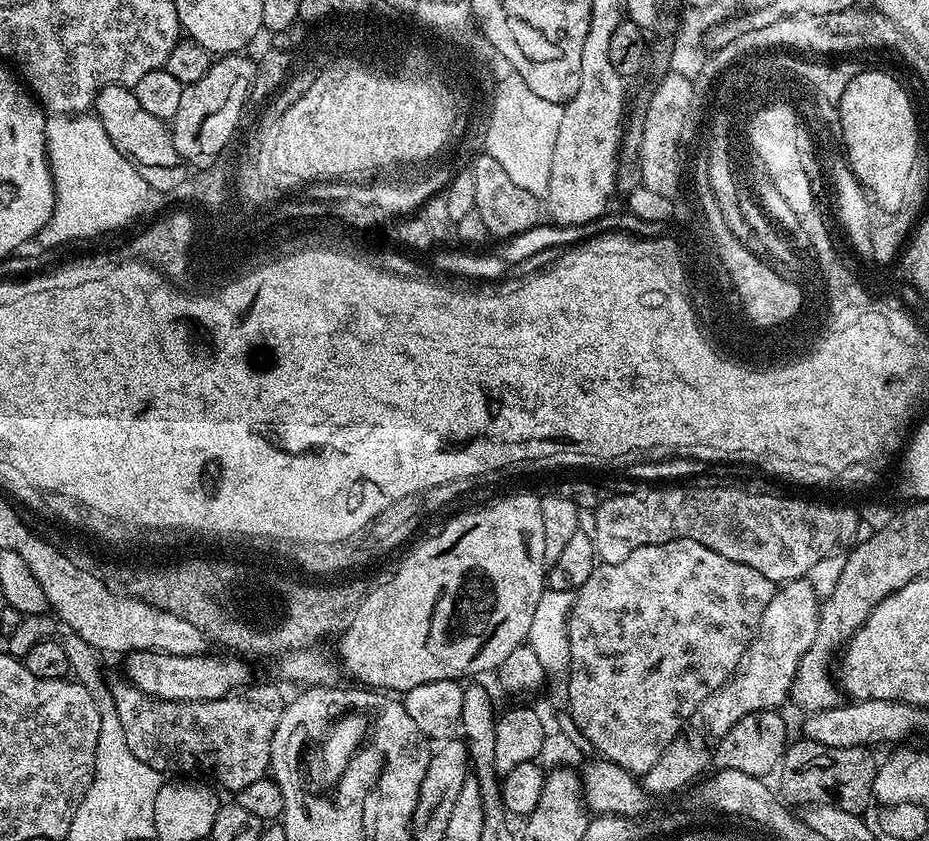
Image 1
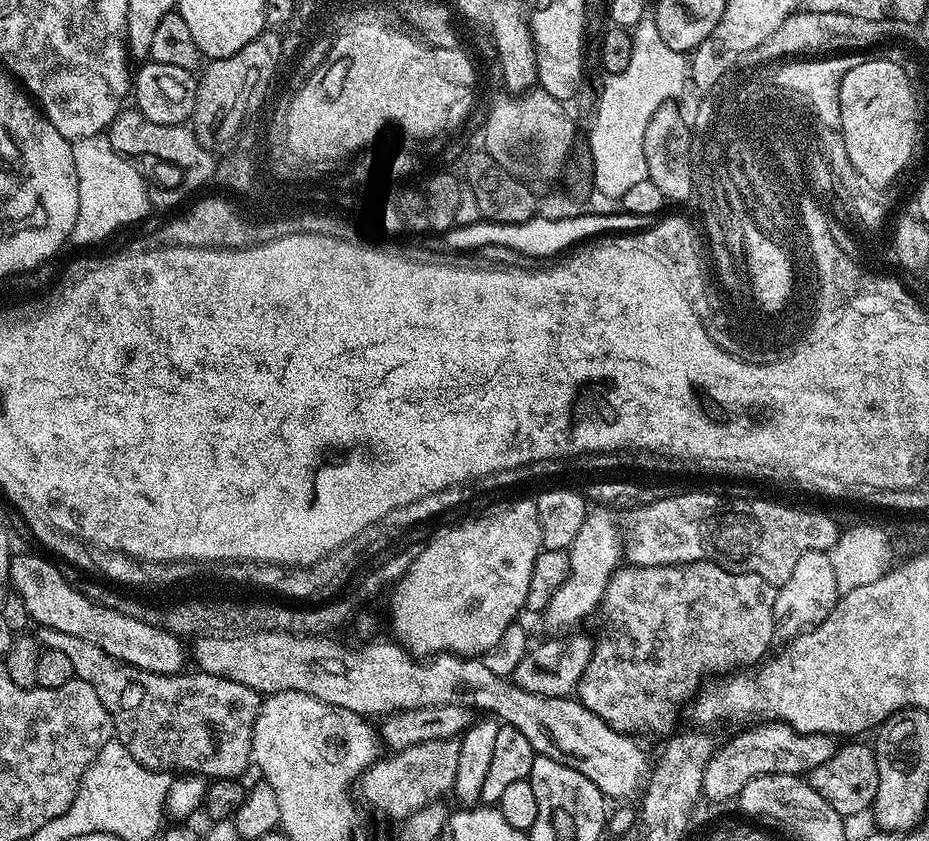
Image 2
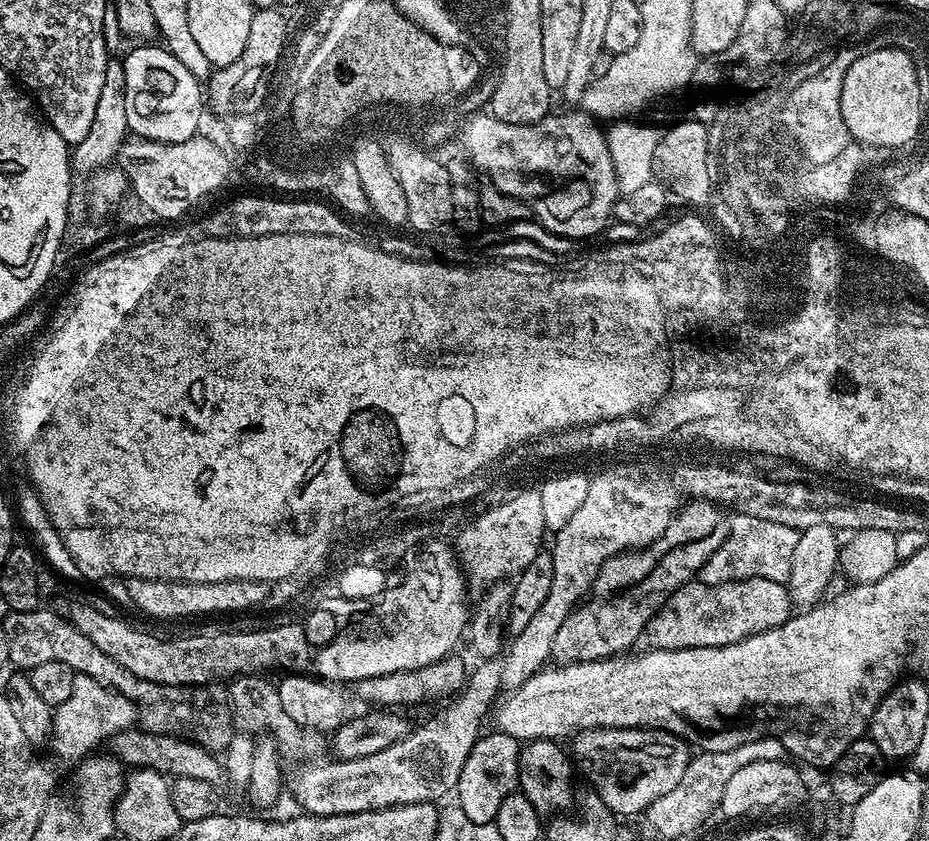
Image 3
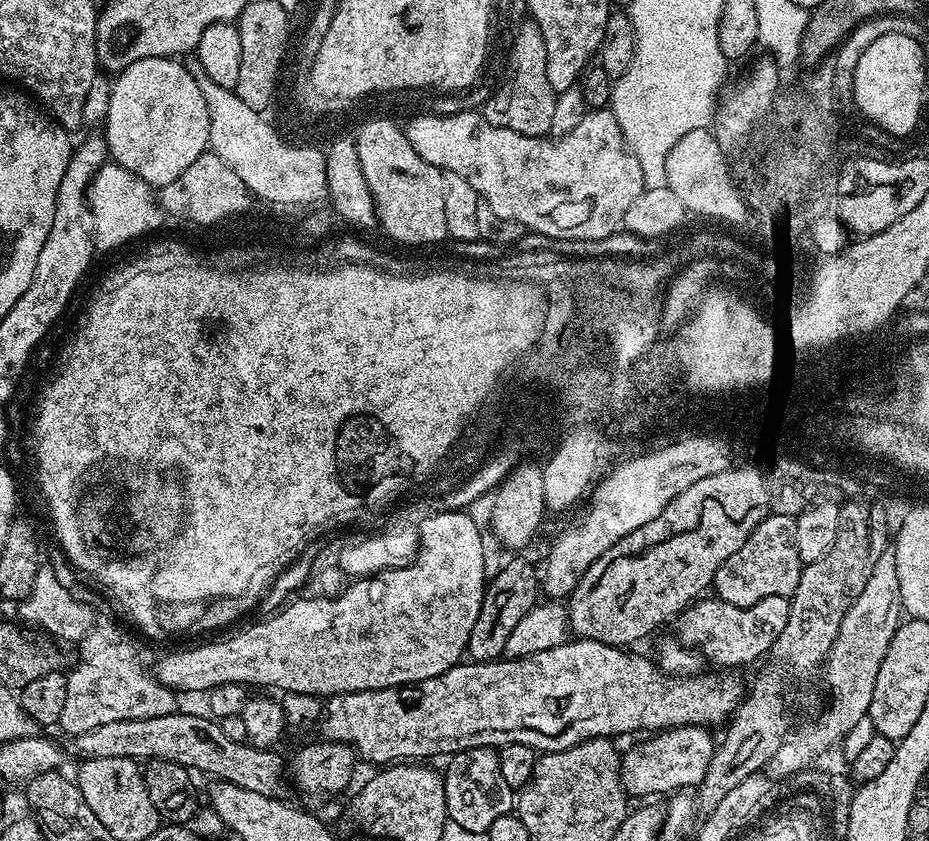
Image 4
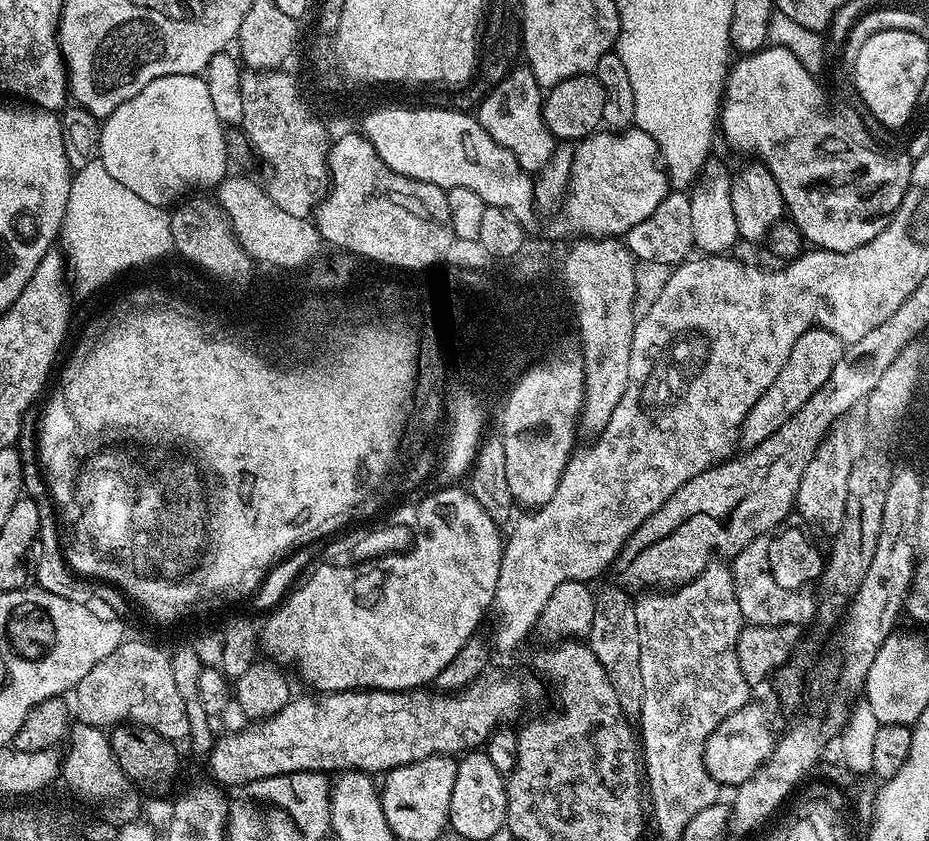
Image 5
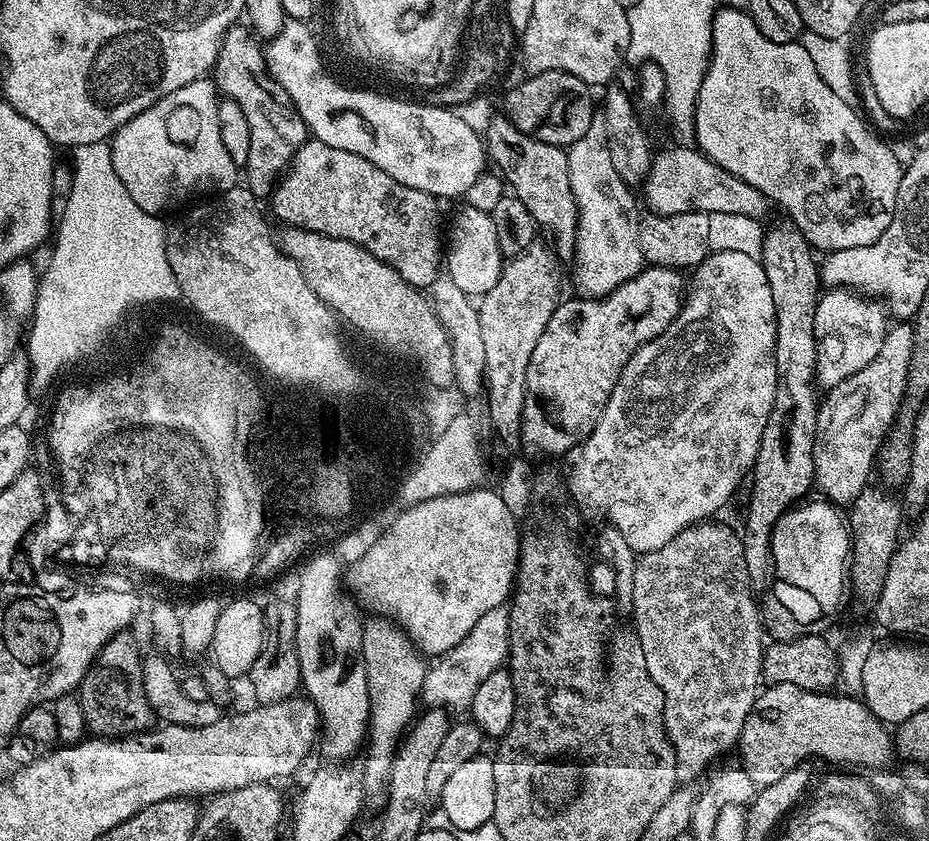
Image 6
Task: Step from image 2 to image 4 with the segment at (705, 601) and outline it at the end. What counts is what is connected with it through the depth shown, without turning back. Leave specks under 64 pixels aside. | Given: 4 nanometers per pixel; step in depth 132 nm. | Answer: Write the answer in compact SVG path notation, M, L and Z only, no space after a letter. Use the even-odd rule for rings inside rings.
M786 596L762 598L754 606L734 606L719 598L701 598L688 605L675 621L675 639L685 648L699 650L716 663L736 668L739 664L752 664L756 659L767 657L778 634L786 630L790 618L790 600Z

